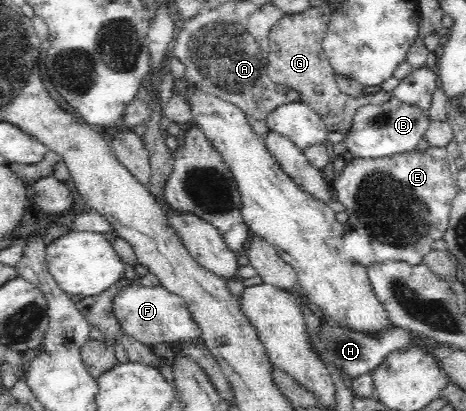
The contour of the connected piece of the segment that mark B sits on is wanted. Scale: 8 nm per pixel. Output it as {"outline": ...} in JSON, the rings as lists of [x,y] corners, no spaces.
{"outline":[[[395,96],[382,105],[364,105],[356,111],[351,129],[343,140],[348,153],[356,159],[380,159],[417,149],[430,125],[429,112],[399,101]]]}

